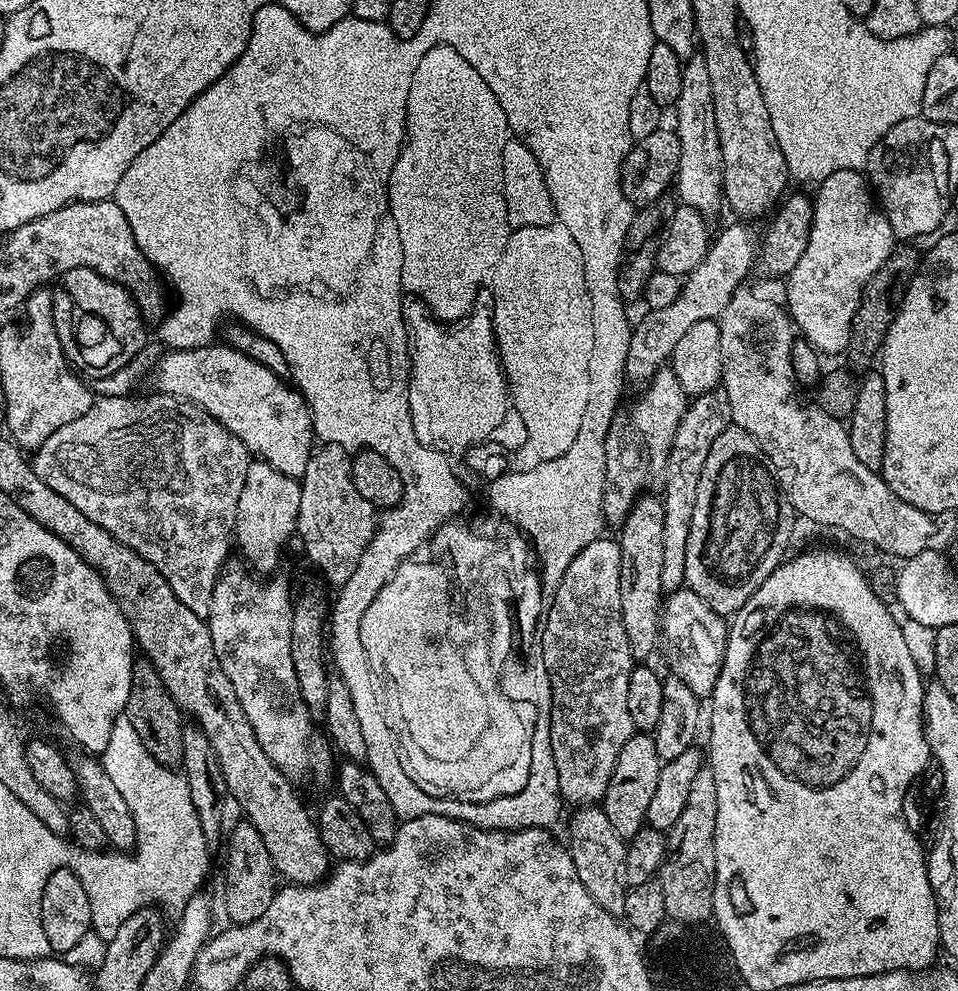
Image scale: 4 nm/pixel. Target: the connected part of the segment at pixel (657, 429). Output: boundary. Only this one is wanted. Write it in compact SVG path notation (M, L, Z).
M664 366L643 389L645 391L632 404L628 413L617 415L608 428L604 439L606 446L606 470L604 471L604 493L602 510L609 525L620 526L632 512L637 500L655 484L663 485L668 470L668 457L672 443L689 406L690 397L672 373Z

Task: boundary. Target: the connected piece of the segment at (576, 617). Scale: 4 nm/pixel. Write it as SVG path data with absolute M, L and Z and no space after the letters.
M601 538L590 542L576 555L566 570L556 592L551 593L538 644L542 648L546 670L552 687L553 706L550 718L550 744L554 750L554 766L558 766L560 795L572 806L596 806L603 801L614 774L614 762L622 754L622 746L634 734L630 722L630 706L626 694L630 690L630 674L634 667L630 638L622 626L622 590L620 571L622 554L615 539Z

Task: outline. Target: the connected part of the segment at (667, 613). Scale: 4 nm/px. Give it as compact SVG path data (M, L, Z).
M682 587L679 591L671 593L663 601L660 613L660 630L663 643L668 643L668 656L672 659L672 668L677 672L679 683L687 684L688 688L697 698L711 697L716 686L716 679L720 676L720 667L724 665L724 647L728 645L729 625L724 624L725 617L715 612L694 590L690 587Z

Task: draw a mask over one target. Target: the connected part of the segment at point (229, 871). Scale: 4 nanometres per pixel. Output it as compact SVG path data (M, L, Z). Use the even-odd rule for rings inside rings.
M241 819L241 824L231 825L230 831L226 836L226 844L228 840L228 865L224 868L224 910L233 925L250 924L256 921L266 912L270 902L278 887L278 873L274 862L270 858L270 850L266 850L266 842L262 842L262 834L258 834L258 830L247 819Z

